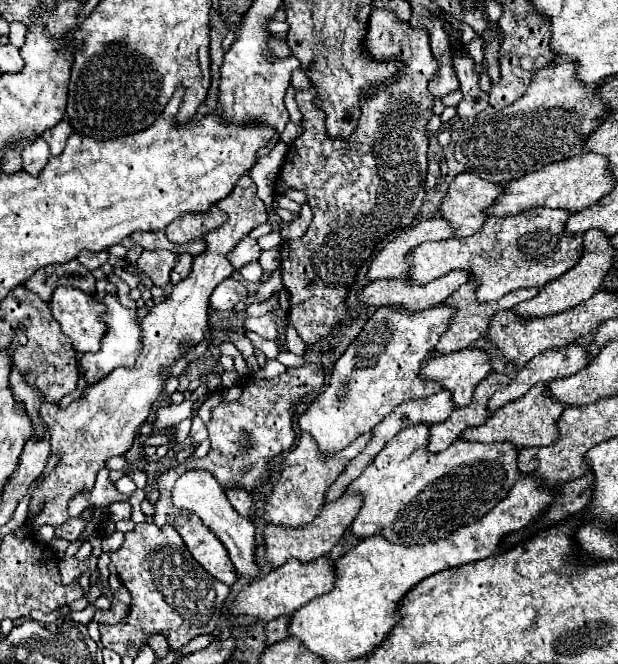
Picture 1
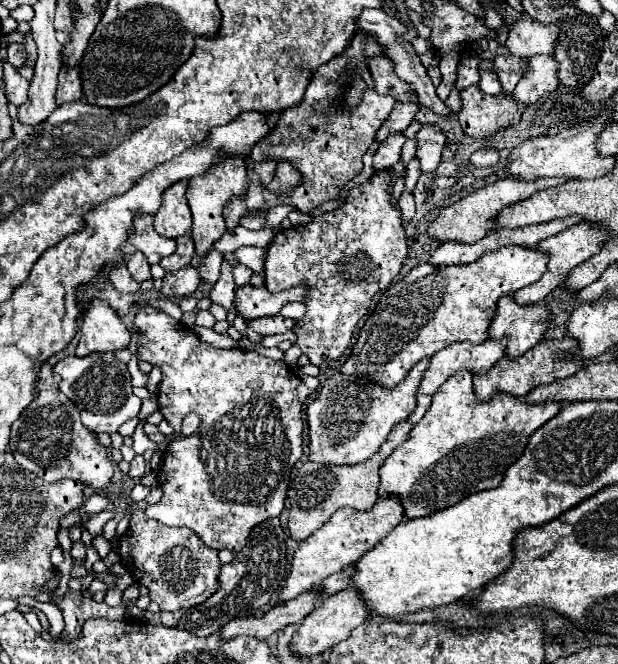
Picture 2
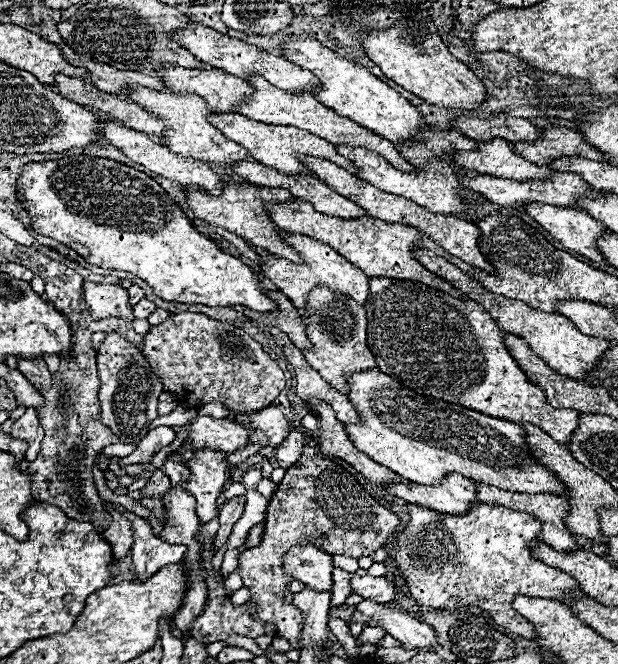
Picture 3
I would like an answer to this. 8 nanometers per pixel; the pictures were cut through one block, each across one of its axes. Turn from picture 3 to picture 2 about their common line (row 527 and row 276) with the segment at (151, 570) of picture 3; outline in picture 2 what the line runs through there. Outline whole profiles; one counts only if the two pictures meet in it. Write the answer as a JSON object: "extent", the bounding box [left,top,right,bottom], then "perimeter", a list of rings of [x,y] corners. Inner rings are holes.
{"extent":[126,252,150,282],"perimeter":[[[134,252],[128,260],[126,260],[126,268],[132,274],[132,278],[136,282],[144,282],[150,278],[150,264],[146,260],[146,256],[142,252]]]}

